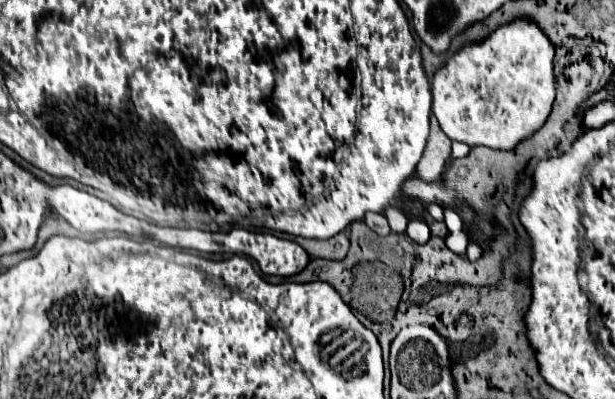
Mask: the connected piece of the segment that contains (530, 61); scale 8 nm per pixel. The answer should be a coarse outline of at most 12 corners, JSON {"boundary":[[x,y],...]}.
{"boundary":[[528,17],[432,77],[452,141],[514,149],[544,125],[554,45]]}

